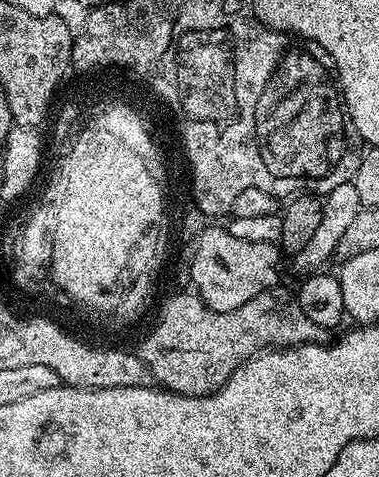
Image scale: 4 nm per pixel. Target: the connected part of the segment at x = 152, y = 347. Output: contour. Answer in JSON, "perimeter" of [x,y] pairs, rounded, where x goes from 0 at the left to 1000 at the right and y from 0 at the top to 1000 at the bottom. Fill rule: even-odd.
{"perimeter":[[[747,600],[678,616],[678,625],[657,625],[646,642],[625,642],[625,650],[602,654],[562,650],[530,623],[493,612],[472,612],[433,633],[398,698],[369,717],[367,730],[361,727],[361,742],[385,759],[401,790],[412,799],[422,797],[417,803],[443,822],[467,822],[478,830],[554,830],[557,824],[578,820],[633,767],[681,746],[686,738],[842,717],[858,704],[855,690],[839,688],[826,675],[815,675],[815,667],[805,667],[789,646],[781,614],[755,612]]]}

